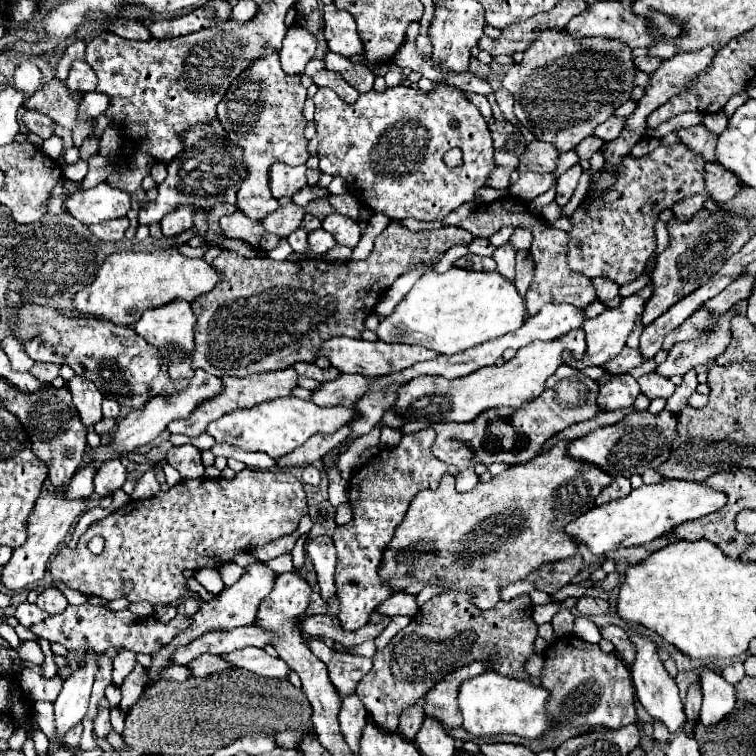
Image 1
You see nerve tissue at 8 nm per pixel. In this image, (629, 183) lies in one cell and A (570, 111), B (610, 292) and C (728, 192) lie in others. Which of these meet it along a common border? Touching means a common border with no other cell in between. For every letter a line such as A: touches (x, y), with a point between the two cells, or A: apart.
A: apart
B: touches (608, 279)
C: touches (703, 176)

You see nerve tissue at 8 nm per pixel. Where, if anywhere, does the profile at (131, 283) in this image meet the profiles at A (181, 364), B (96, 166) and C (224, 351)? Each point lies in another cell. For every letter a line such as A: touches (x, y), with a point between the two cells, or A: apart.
A: touches (160, 306)
B: apart
C: touches (213, 287)

